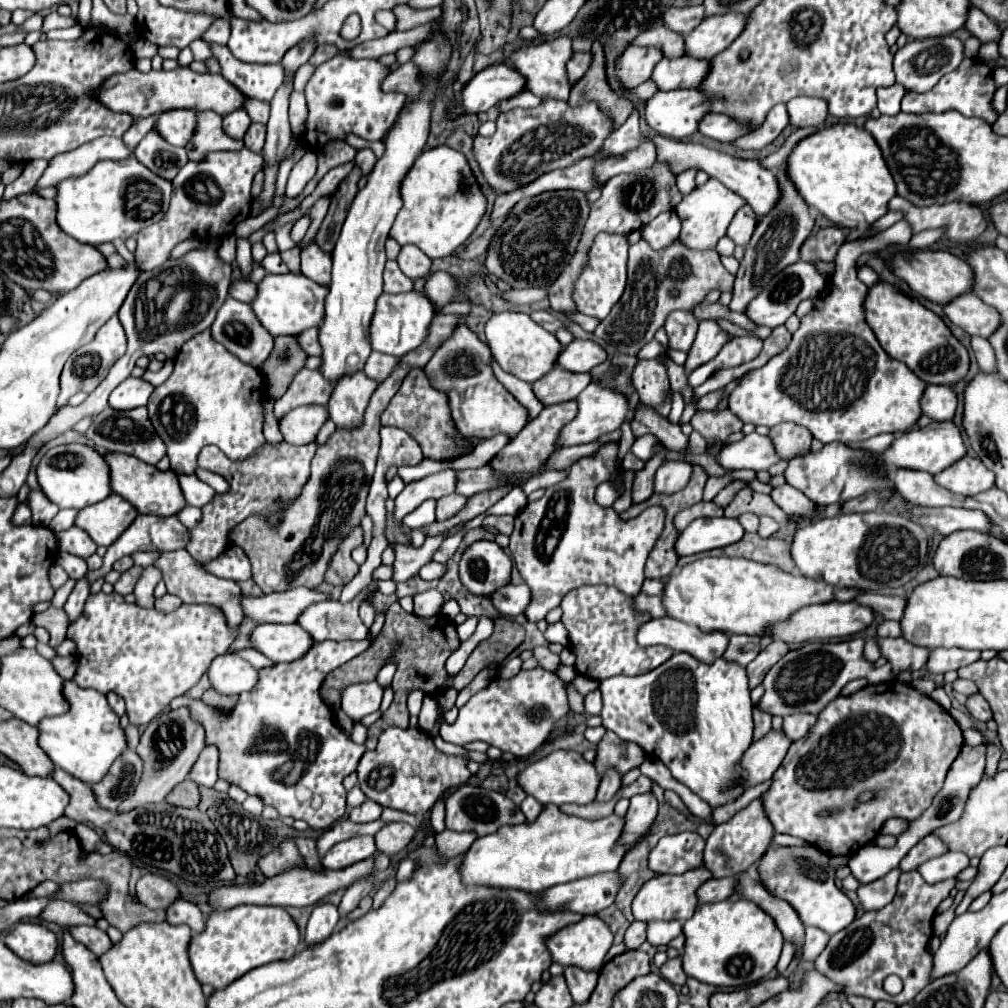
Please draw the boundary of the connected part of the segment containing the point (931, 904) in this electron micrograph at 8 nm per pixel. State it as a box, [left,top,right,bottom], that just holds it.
[816,870,956,1006]

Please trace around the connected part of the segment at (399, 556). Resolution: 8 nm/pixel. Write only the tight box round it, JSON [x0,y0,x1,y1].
[392,522,466,582]

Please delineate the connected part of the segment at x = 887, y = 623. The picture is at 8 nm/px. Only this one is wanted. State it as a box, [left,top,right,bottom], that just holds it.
[878,620,902,636]

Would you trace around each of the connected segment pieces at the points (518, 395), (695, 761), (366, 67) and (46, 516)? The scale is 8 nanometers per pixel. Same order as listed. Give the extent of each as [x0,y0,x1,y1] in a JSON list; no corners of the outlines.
[[490,360,544,420],[600,652,752,806],[300,52,406,148],[28,472,58,526]]

